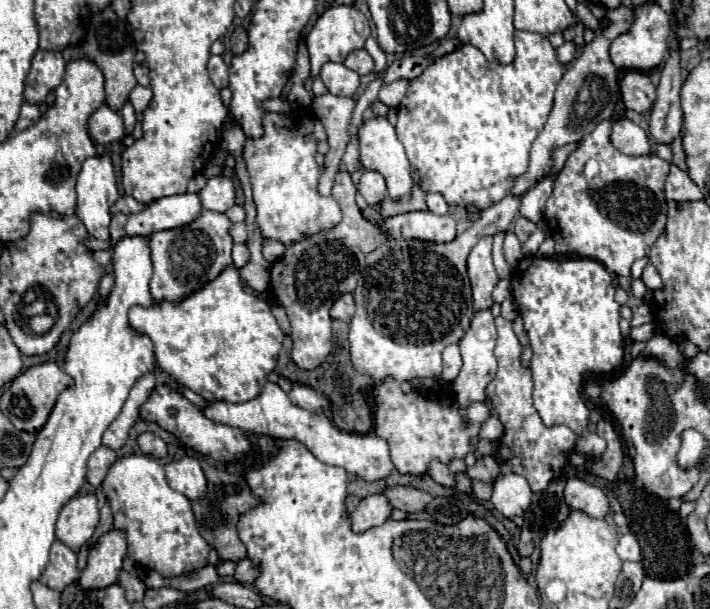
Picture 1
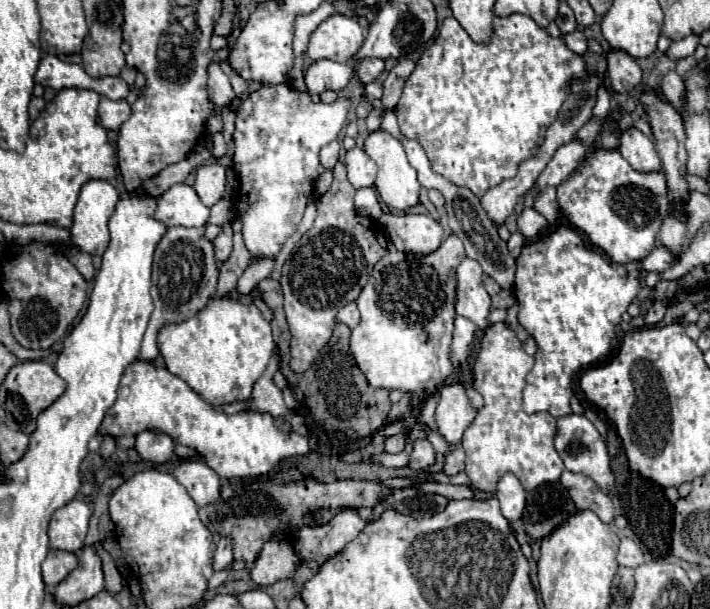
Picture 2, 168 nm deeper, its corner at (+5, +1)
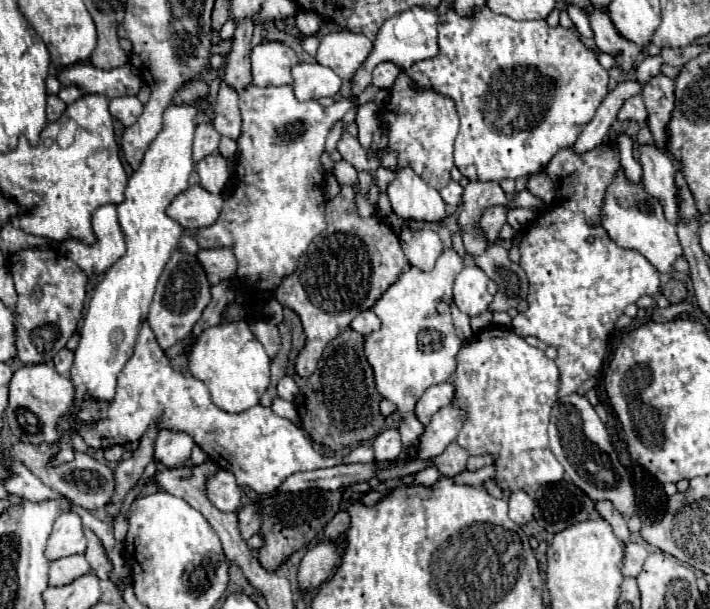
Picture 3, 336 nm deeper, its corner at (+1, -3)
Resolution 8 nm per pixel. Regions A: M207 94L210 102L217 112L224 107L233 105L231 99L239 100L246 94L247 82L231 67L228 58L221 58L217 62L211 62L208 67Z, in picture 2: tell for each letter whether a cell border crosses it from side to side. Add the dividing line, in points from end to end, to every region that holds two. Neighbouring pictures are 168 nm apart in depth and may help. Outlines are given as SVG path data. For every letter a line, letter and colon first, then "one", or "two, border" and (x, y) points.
A: two, border (216, 62), (228, 79), (236, 98)

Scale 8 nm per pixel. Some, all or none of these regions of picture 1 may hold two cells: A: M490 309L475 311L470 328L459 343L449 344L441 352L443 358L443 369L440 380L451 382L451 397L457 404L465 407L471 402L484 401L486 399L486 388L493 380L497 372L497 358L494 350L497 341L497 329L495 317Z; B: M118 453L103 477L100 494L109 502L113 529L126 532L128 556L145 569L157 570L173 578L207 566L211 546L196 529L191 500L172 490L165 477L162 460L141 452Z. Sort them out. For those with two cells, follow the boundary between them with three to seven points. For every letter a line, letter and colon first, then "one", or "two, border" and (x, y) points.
A: two, border (458, 344), (462, 364), (452, 382)
B: one

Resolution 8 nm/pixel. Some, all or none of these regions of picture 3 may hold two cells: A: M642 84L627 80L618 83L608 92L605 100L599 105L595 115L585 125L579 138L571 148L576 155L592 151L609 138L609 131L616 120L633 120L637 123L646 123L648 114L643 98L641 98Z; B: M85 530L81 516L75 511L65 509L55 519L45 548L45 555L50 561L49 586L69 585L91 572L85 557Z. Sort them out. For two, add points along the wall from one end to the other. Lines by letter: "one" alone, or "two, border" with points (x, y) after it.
A: two, border (639, 94), (630, 96), (619, 107), (615, 115), (616, 119)
B: two, border (84, 554), (75, 553), (61, 556), (50, 562)

